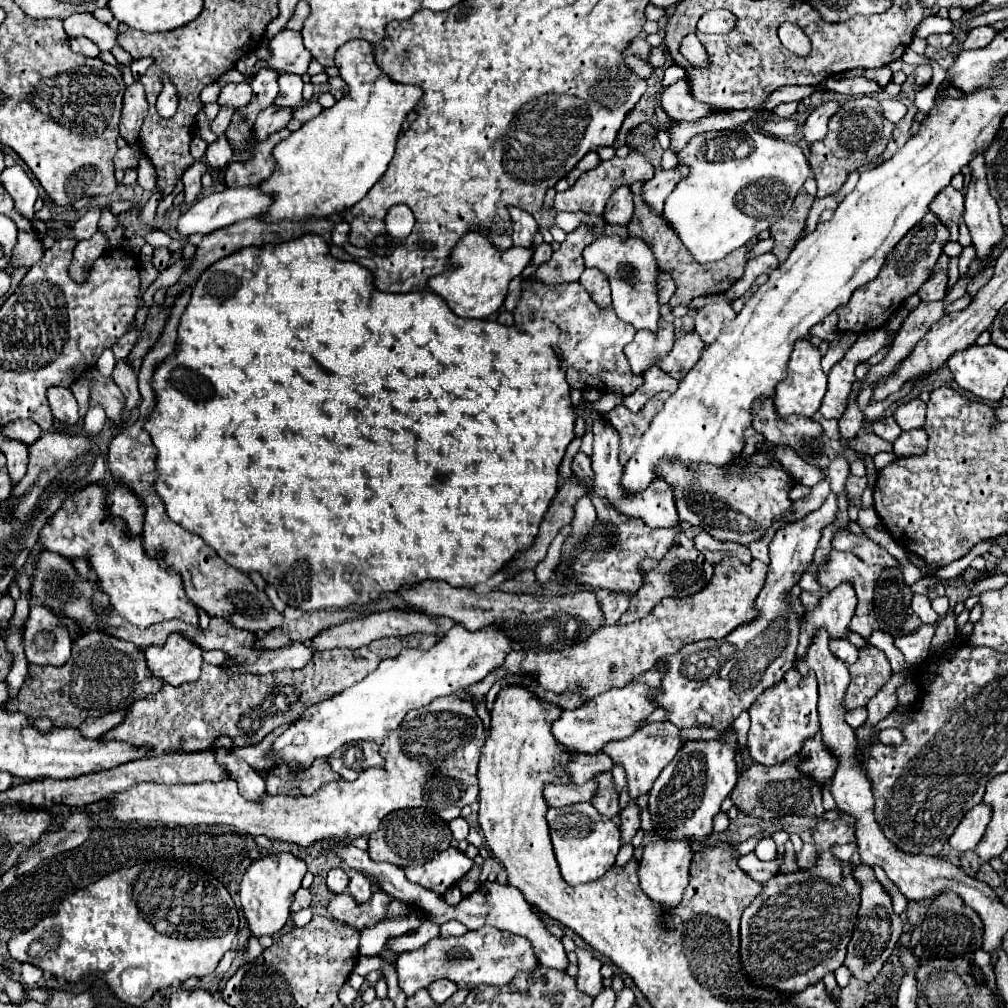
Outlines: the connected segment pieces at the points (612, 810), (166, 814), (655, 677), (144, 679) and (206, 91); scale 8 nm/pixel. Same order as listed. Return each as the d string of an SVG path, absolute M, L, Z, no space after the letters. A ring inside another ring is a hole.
M602 771L594 777L594 781L598 783L598 791L596 795L592 797L592 805L608 819L616 817L618 815L618 793L614 789L614 783L612 783L612 773L608 771Z
M448 695L434 699L430 705L422 709L410 711L404 721L394 729L382 743L380 753L384 753L386 761L382 767L370 767L356 781L338 779L334 783L324 783L314 795L264 795L260 801L246 801L236 787L236 781L226 777L218 783L196 783L196 785L160 785L160 783L138 783L120 793L110 793L108 815L118 822L118 825L128 827L183 827L206 831L212 827L222 829L226 833L248 833L252 837L266 835L268 839L280 839L288 843L296 843L300 847L310 847L320 841L330 839L356 839L368 835L378 829L382 817L396 809L406 807L424 807L432 809L436 815L444 817L444 821L452 821L460 817L460 809L464 805L474 805L478 801L478 759L480 749L484 745L484 727L480 717L474 711L472 701L460 701L460 697Z
M652 669L648 673L642 673L632 685L628 683L626 687L614 687L602 695L596 695L594 699L586 701L582 707L574 711L560 713L560 717L552 723L554 739L574 753L600 753L602 745L606 745L608 741L632 735L638 723L656 709L656 705L652 705L652 701L646 699L646 693L650 689L660 687L662 675L664 671Z
M88 633L72 641L72 657L64 667L30 665L26 681L14 701L8 701L10 711L22 711L30 721L48 717L54 725L80 727L88 717L102 717L114 709L128 709L134 701L156 693L164 683L150 677L142 651L118 637ZM58 691L64 691L60 695Z
M217 82L209 84L201 91L200 100L203 104L217 102L220 92L221 87Z

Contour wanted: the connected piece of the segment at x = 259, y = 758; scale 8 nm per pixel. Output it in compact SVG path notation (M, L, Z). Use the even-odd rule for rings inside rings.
M276 729L276 733L272 733L272 737L264 737L264 741L260 741L258 745L252 747L244 747L244 749L234 749L236 757L248 761L254 769L264 769L268 767L268 763L264 761L264 753L272 747L272 741L282 733L282 729Z

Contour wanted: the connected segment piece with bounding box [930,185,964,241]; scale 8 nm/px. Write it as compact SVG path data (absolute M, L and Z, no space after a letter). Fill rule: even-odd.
M948 185L948 189L940 191L936 201L932 201L930 211L948 227L950 241L958 241L958 219L964 213L964 195Z

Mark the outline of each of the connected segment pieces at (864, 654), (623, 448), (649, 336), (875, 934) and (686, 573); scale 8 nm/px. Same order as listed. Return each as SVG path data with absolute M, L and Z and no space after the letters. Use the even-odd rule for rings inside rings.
M866 645L864 649L860 649L858 661L850 667L850 675L852 681L846 689L846 699L844 699L844 707L848 711L864 707L890 679L892 669L886 655L880 649Z
M670 393L654 395L654 401L648 401L638 413L630 413L628 407L622 407L622 405L614 407L608 413L602 413L604 421L610 423L616 429L616 433L620 435L620 463L622 465L636 451L640 437L644 433L644 425L650 425L652 417L656 415L658 409L662 409L662 405L666 403L668 397L670 397Z
M660 319L658 331L636 331L632 343L624 347L624 355L632 367L632 373L642 375L650 365L660 361L660 355L668 353L674 345L674 325Z
M862 865L862 867L854 869L854 877L862 885L862 893L860 893L862 901L860 901L856 929L854 929L852 939L848 943L848 953L846 953L846 959L844 959L844 967L850 969L852 977L870 983L870 981L876 979L876 975L880 973L880 969L884 967L884 963L888 961L888 957L896 949L898 939L902 935L902 919L894 913L890 895L878 883L878 879L876 879L876 875L870 867Z
M672 545L670 551L666 553L666 557L662 557L660 561L644 559L642 565L640 565L640 573L644 577L644 585L630 599L630 607L620 617L620 623L626 625L626 623L632 623L636 619L646 617L654 609L654 605L664 597L688 597L690 593L698 593L708 583L708 579L712 579L712 569L714 567L706 561L704 553L698 551L696 547L686 549L682 545Z

